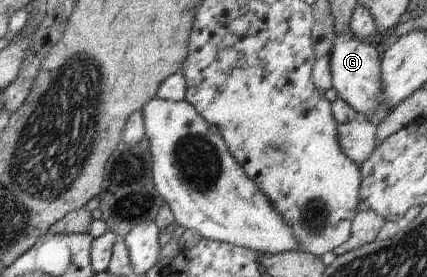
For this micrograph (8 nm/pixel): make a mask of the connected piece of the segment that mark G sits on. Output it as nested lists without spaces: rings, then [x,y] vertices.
[[[337,36],[330,53],[330,67],[333,88],[338,97],[364,115],[376,127],[390,113],[383,100],[383,81],[381,80],[381,59],[375,44],[363,42],[358,37]]]

